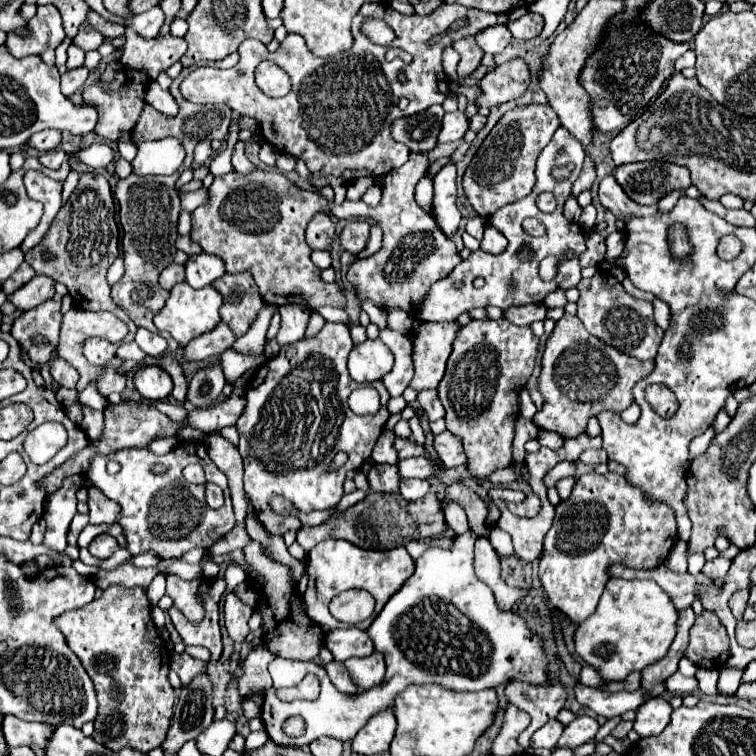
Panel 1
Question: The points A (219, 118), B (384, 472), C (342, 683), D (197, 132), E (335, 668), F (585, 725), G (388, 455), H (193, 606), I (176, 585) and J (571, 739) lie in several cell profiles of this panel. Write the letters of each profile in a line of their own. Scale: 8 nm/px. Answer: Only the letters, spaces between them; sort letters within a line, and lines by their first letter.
A D
B
C E
F J
G
H I

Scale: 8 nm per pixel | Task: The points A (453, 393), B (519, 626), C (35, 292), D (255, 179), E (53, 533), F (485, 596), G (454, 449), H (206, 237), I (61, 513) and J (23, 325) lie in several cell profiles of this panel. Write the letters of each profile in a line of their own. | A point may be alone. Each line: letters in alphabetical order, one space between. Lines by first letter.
A
B F
C
D H
E I
G
J

